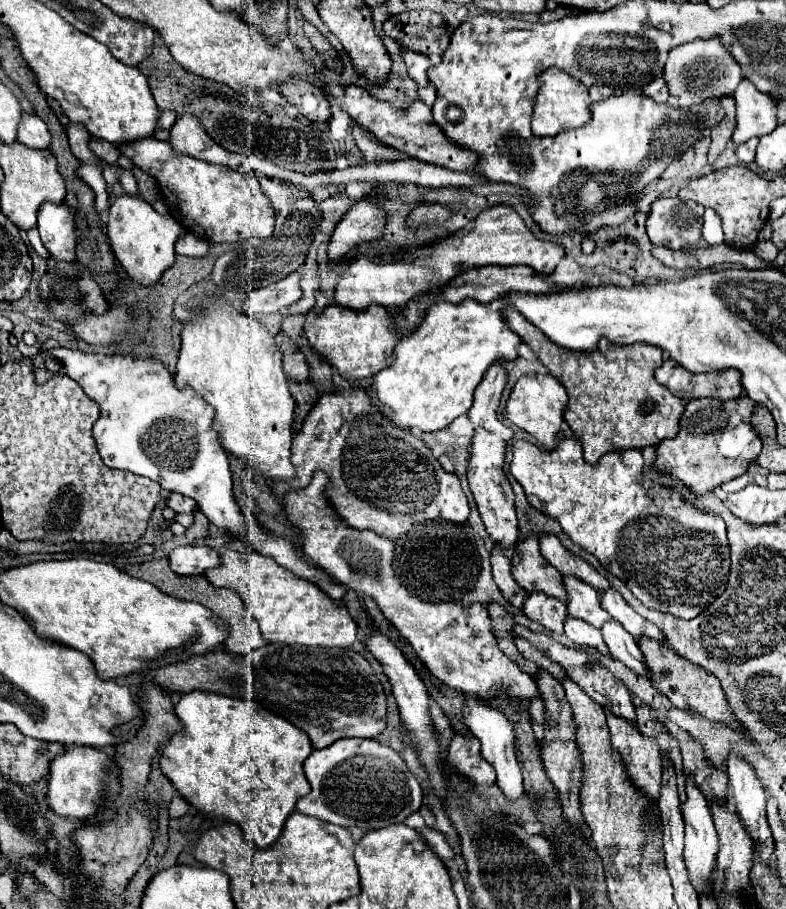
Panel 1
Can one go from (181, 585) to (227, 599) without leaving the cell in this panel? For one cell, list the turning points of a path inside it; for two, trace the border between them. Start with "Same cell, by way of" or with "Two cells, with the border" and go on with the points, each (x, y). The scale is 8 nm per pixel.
Same cell, by way of (204, 591)

